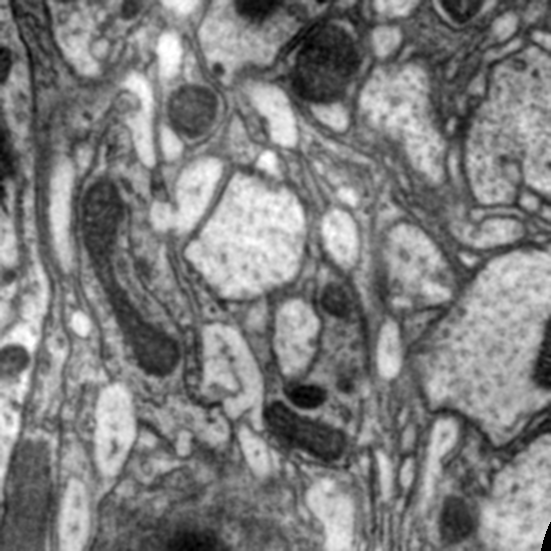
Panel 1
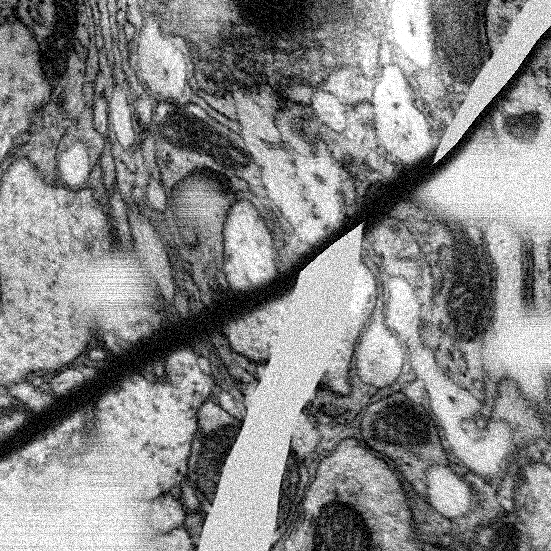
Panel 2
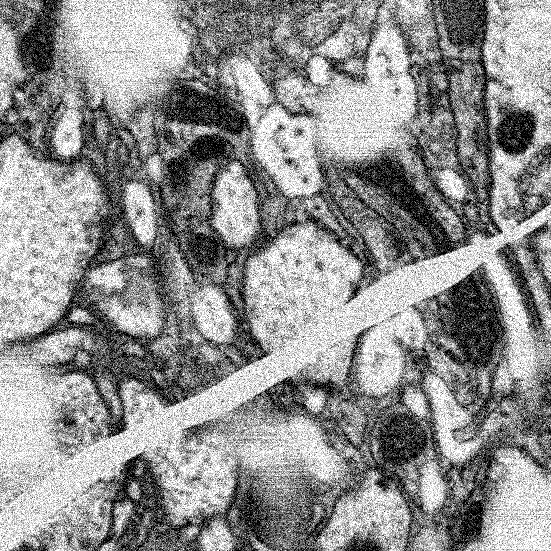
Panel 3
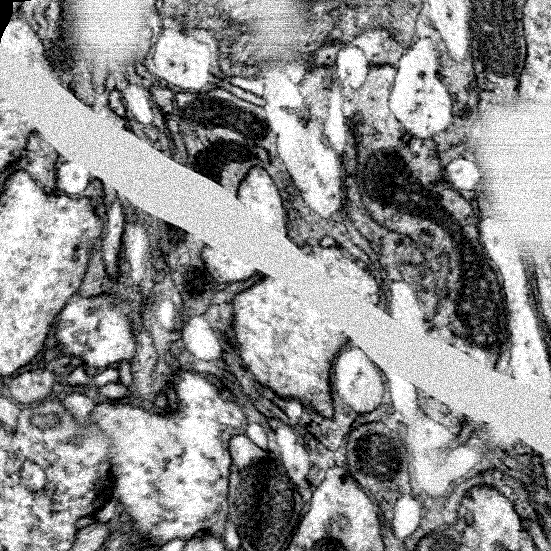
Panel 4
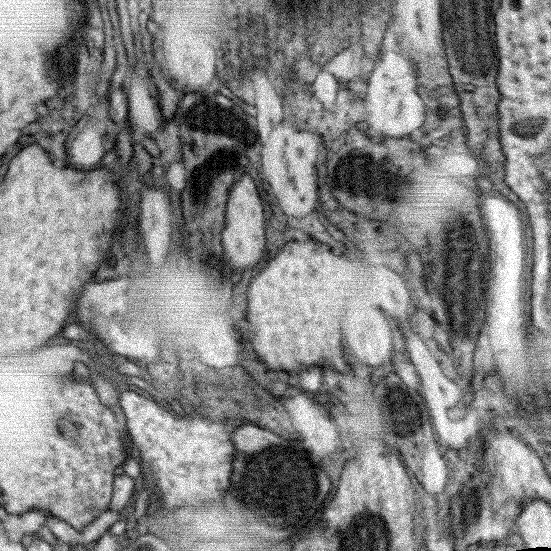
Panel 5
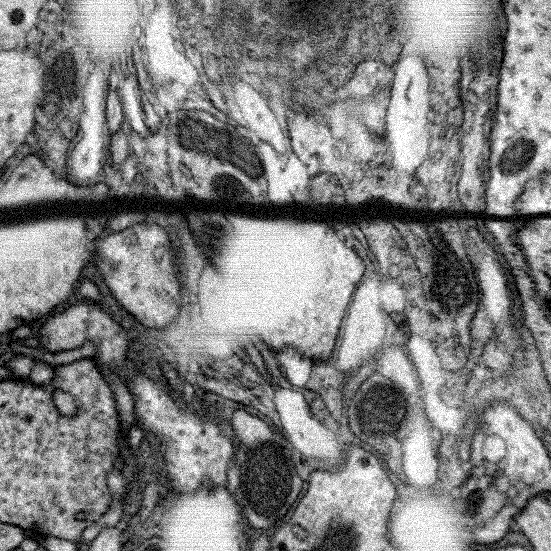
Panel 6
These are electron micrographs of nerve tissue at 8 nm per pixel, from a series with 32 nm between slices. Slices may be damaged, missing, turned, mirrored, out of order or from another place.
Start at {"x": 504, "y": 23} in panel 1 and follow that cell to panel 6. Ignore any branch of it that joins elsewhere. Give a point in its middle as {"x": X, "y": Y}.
{"x": 106, "y": 547}

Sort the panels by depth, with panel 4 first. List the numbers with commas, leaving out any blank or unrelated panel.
4, 2, 5, 3, 1, 6

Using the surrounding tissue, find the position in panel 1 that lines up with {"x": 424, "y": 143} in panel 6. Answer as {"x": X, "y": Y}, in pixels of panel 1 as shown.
{"x": 100, "y": 402}

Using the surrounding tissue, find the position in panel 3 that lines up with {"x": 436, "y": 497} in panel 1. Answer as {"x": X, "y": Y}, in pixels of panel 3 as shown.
{"x": 61, "y": 69}

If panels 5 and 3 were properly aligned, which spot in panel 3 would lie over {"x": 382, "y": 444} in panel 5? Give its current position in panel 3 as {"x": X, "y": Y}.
{"x": 381, "y": 472}

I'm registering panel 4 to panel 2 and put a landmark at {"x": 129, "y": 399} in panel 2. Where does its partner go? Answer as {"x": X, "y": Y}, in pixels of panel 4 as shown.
{"x": 150, "y": 444}

